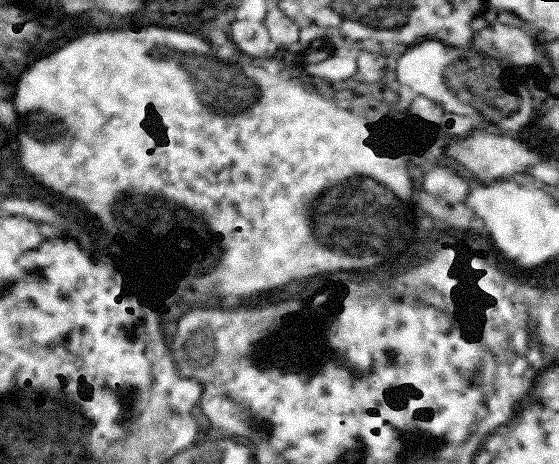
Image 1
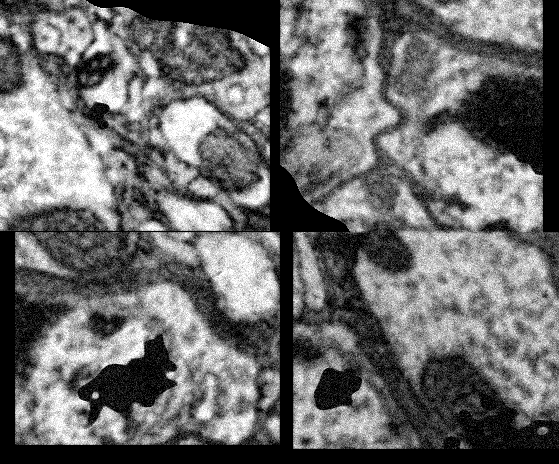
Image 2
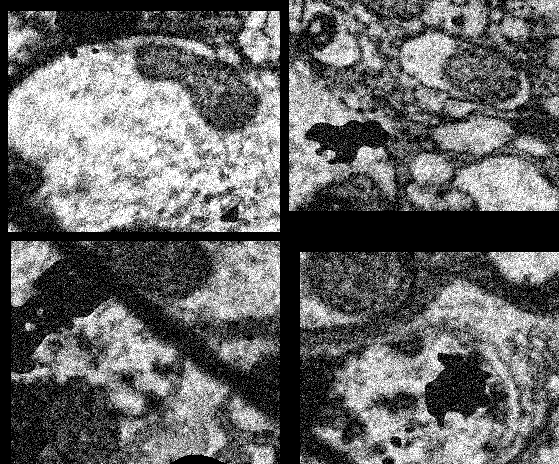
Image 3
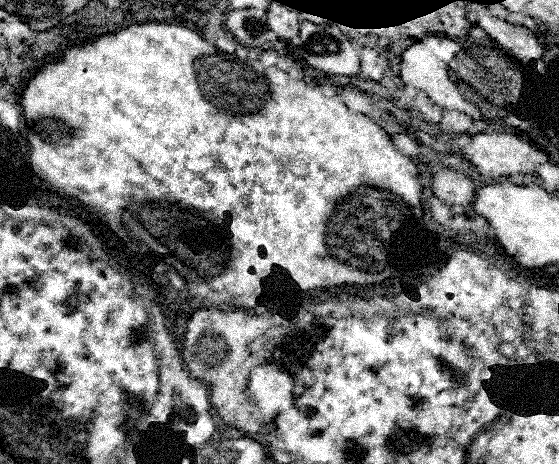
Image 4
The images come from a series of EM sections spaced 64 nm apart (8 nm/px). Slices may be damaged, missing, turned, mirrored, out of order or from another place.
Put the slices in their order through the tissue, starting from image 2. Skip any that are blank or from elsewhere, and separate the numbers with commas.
2, 3, 1, 4

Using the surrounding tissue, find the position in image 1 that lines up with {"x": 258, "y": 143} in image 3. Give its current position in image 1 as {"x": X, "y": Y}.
{"x": 255, "y": 121}

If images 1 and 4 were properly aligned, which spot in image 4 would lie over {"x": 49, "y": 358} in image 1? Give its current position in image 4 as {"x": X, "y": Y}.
{"x": 47, "y": 363}

